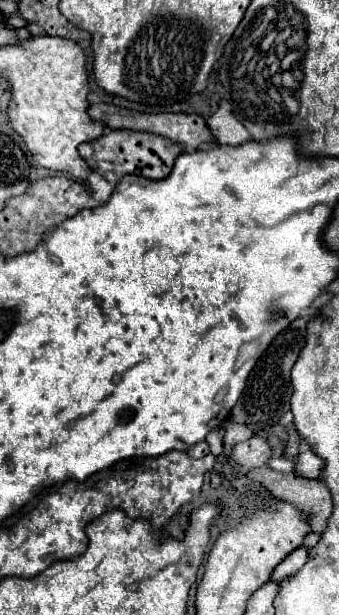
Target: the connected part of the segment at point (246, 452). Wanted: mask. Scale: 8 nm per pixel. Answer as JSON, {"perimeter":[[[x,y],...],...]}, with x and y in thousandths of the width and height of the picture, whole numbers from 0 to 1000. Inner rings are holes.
{"perimeter":[[[740,711],[740,714],[717,717],[717,720],[687,724],[681,743],[705,759],[705,763],[687,763],[687,769],[729,772],[740,763],[782,759],[782,750],[799,746],[799,727],[788,724],[782,714]]]}

